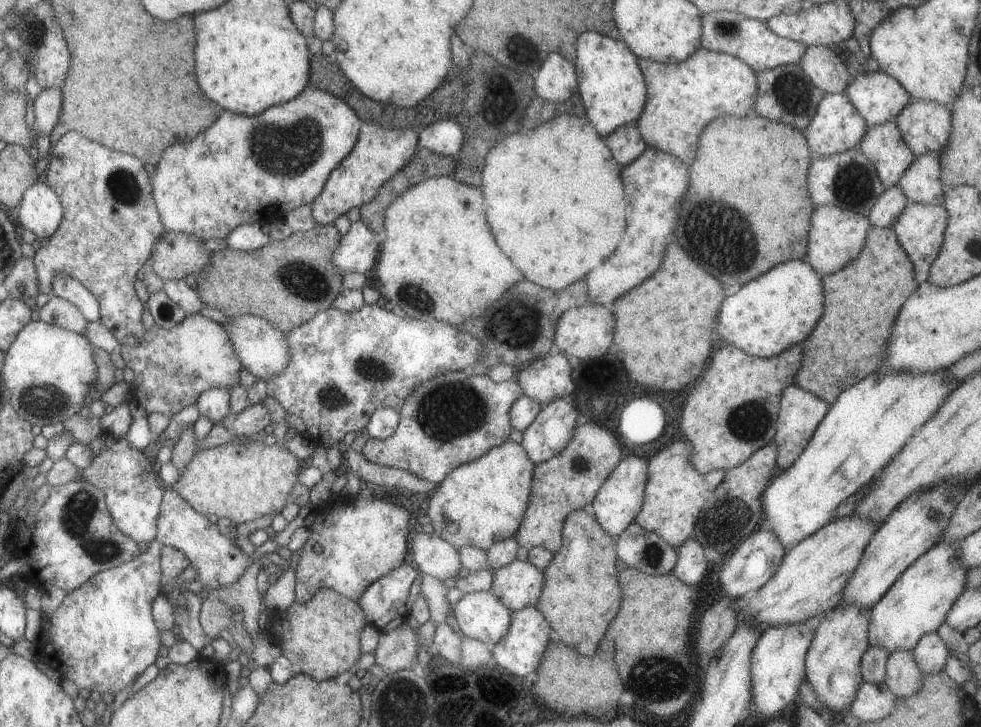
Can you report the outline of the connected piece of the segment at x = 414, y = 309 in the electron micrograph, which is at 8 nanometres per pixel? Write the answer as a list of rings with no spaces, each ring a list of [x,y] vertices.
[[[447,175],[432,176],[405,190],[385,212],[385,232],[375,266],[382,284],[382,296],[393,306],[400,306],[409,317],[444,321],[455,327],[466,327],[470,318],[482,314],[518,280],[522,272],[496,244],[484,214],[484,198],[480,188],[472,188]]]

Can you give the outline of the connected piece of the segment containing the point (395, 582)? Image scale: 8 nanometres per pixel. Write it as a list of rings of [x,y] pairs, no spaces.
[[[406,561],[370,584],[357,600],[364,611],[367,624],[381,630],[395,618],[406,616],[410,586],[419,573],[418,568]]]

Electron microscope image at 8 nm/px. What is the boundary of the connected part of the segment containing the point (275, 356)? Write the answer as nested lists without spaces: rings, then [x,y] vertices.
[[[240,315],[230,318],[232,322],[225,324],[231,343],[239,356],[243,367],[256,378],[266,381],[282,374],[291,361],[287,333],[278,330],[269,320],[254,315]]]

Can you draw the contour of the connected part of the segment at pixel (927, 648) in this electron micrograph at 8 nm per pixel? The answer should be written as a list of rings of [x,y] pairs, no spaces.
[[[937,632],[926,633],[913,650],[915,663],[924,674],[945,670],[951,650]]]

